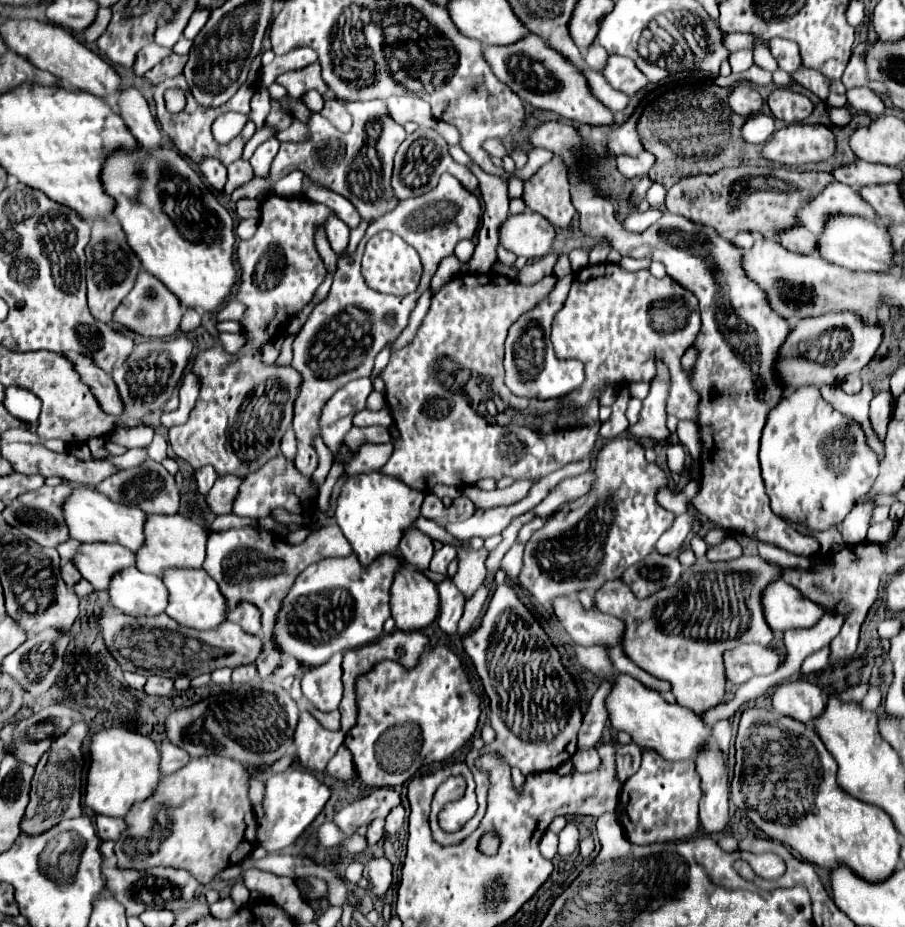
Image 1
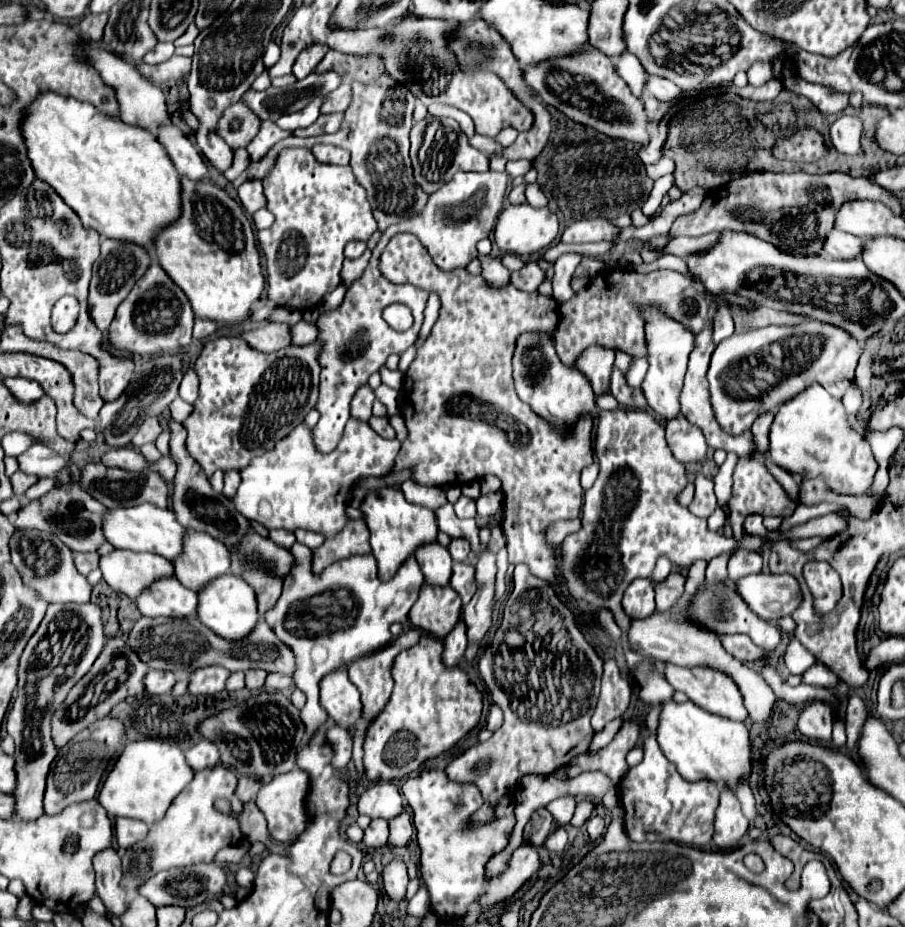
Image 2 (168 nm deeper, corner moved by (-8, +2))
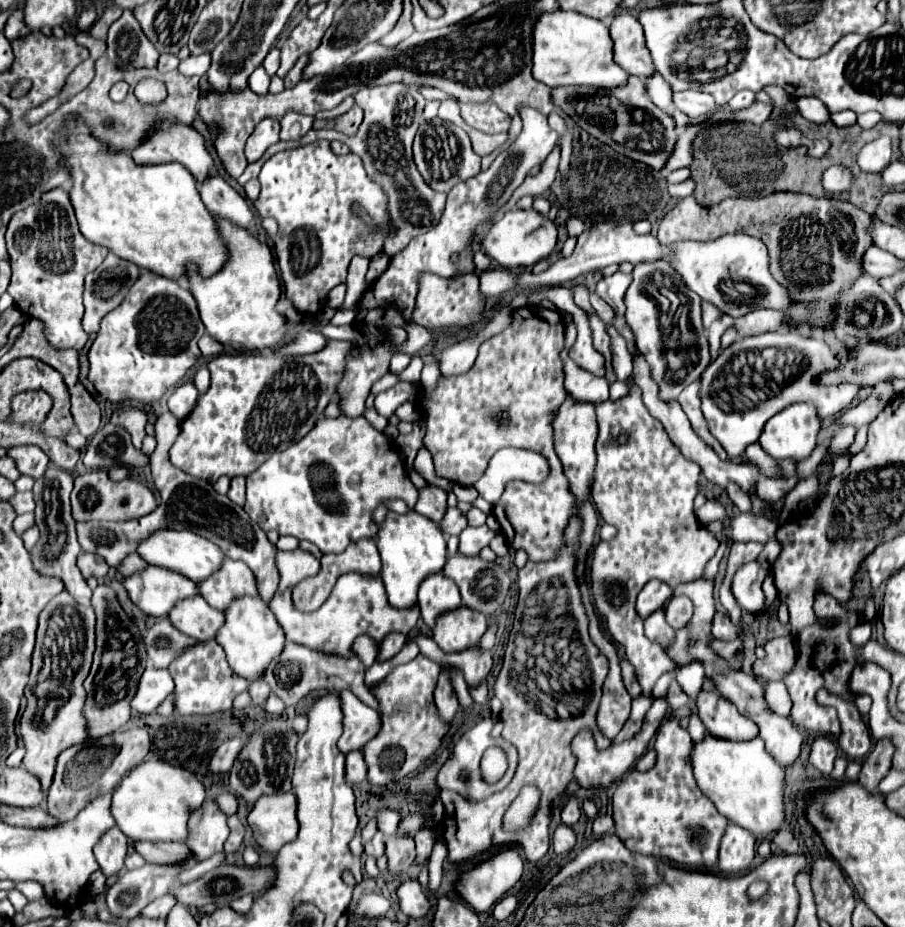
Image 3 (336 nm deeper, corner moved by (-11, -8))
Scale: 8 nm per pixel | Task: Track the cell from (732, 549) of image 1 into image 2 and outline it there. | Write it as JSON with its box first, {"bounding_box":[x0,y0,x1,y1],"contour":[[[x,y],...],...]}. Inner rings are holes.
{"bounding_box":[728,549,762,577],"contour":[[[740,549],[736,555],[732,555],[732,559],[728,563],[728,571],[730,571],[730,577],[760,573],[762,571],[762,555],[758,552]]]}

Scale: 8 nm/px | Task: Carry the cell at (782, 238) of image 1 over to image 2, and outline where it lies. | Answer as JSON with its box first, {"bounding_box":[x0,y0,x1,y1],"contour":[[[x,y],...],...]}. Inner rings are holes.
{"bounding_box":[824,231,864,259],"contour":[[[832,231],[824,243],[824,255],[830,255],[834,259],[856,259],[860,257],[864,247],[864,239],[850,235],[850,233],[842,233],[842,231]]]}

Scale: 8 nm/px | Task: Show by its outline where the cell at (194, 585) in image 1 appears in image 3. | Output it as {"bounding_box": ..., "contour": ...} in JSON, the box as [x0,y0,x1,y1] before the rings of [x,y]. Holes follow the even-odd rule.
{"bounding_box":[215,597,285,681],"contour":[[[237,597],[237,601],[233,601],[229,609],[225,609],[225,625],[217,631],[215,641],[225,649],[231,669],[245,679],[255,681],[261,677],[263,669],[271,663],[271,659],[281,653],[285,645],[285,635],[263,599]]]}

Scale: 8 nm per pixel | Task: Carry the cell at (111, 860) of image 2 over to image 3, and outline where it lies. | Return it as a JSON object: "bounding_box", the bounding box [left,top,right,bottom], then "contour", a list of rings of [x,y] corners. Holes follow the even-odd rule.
{"bounding_box":[95,829,127,877],"contour":[[[109,829],[95,845],[95,859],[105,877],[119,875],[123,871],[123,859],[127,855],[127,837],[117,829]]]}

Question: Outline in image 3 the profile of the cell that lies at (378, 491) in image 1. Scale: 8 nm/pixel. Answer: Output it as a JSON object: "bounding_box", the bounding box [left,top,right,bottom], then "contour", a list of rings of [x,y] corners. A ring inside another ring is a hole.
{"bounding_box":[375,511,447,609],"contour":[[[389,511],[385,521],[379,527],[379,533],[375,537],[383,569],[381,579],[385,583],[387,599],[395,609],[407,609],[417,601],[417,589],[419,583],[431,575],[439,573],[447,561],[447,549],[445,549],[445,535],[441,529],[429,521],[427,517],[421,517],[415,511],[409,511],[405,515]]]}

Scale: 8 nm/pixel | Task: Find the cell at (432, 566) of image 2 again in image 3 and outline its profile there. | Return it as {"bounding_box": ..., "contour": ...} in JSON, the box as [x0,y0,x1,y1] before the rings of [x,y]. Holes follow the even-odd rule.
{"bounding_box":[419,573,461,627],"contour":[[[433,573],[433,577],[425,577],[419,589],[419,607],[423,621],[433,627],[435,617],[455,609],[461,605],[459,589],[453,579],[445,577],[443,573]]]}

